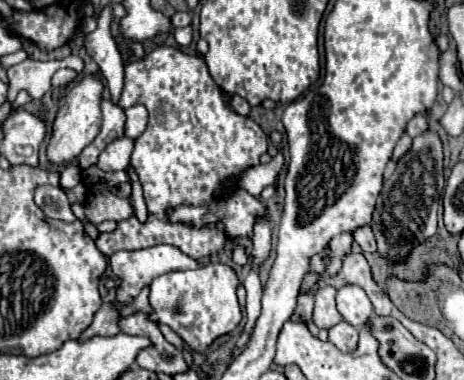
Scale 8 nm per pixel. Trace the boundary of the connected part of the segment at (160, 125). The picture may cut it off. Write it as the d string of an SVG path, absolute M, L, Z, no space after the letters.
M160 45L152 53L148 53L144 59L132 61L124 69L124 91L120 97L120 107L132 107L136 103L144 105L150 113L146 131L134 141L132 161L130 165L136 169L142 189L144 189L144 201L148 207L148 219L146 223L140 223L136 215L118 221L116 229L110 233L100 233L96 239L96 247L104 257L110 257L112 253L120 249L144 249L158 243L170 243L176 245L182 253L194 259L210 259L224 251L226 245L226 233L224 223L208 223L202 227L194 227L192 223L172 223L168 219L168 209L174 209L178 205L210 205L220 197L220 187L224 181L238 179L240 173L260 163L260 157L268 151L268 137L260 129L256 121L250 121L248 117L240 117L232 109L232 95L222 91L210 77L206 61L202 55L188 55L180 49Z

